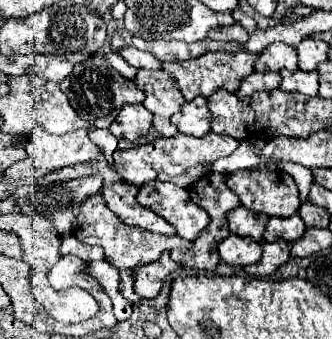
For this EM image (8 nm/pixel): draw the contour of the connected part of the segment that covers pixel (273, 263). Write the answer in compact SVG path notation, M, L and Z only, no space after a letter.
M274 241L274 243L262 243L262 259L254 265L246 265L244 271L248 275L258 275L266 277L272 275L280 265L284 265L290 259L290 245L286 241Z

